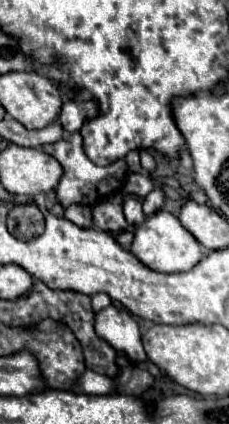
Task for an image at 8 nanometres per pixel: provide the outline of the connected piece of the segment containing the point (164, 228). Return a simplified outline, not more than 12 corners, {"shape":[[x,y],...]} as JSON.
{"shape":[[173,214],[133,230],[129,252],[165,274],[191,270],[201,244]]}

